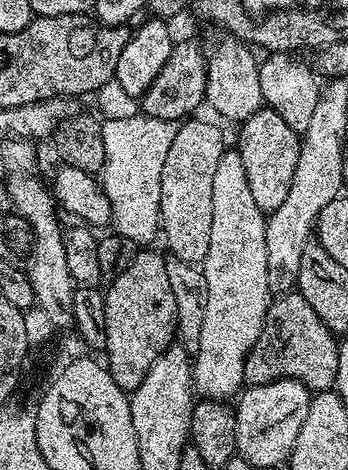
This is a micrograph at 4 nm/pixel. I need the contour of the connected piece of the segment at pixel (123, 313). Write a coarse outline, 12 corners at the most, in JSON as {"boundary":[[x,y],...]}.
{"boundary":[[167,257],[106,286],[105,367],[133,391],[176,340]]}

